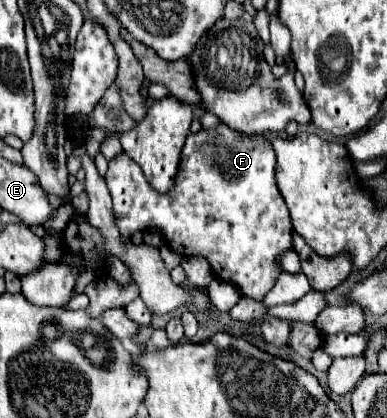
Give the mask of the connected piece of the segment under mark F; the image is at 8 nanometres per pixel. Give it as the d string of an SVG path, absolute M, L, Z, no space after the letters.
M222 124L216 130L200 130L196 134L190 134L182 148L174 188L166 194L152 190L140 166L132 158L128 158L126 152L120 152L108 162L106 184L114 202L114 222L122 234L124 244L132 242L132 236L136 232L158 228L174 252L184 258L206 258L214 274L220 280L236 284L244 296L262 300L264 294L272 290L280 274L276 260L282 252L292 248L292 222L284 198L280 196L274 180L274 150L264 136L246 136Z

